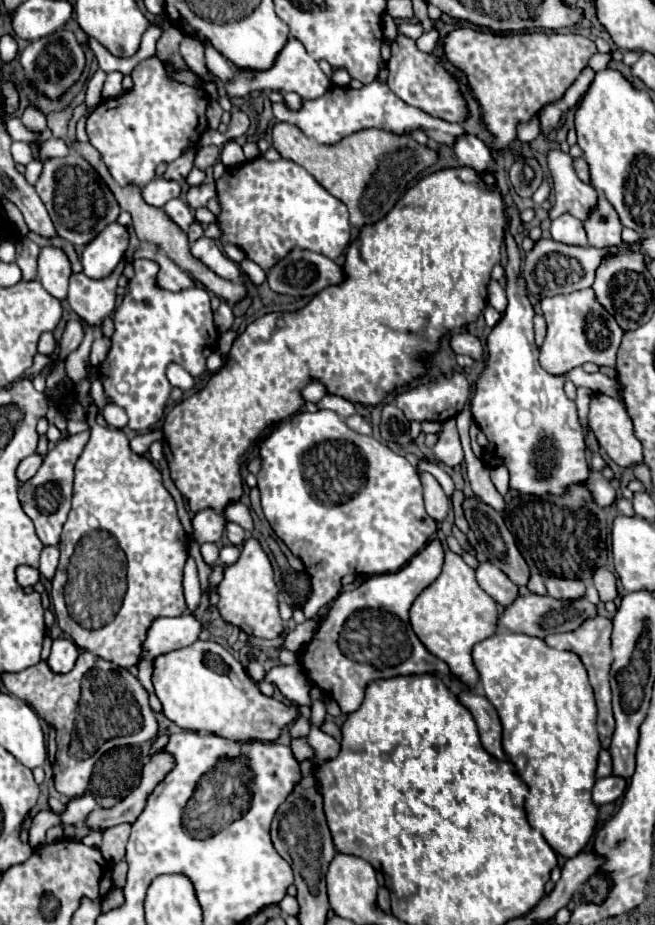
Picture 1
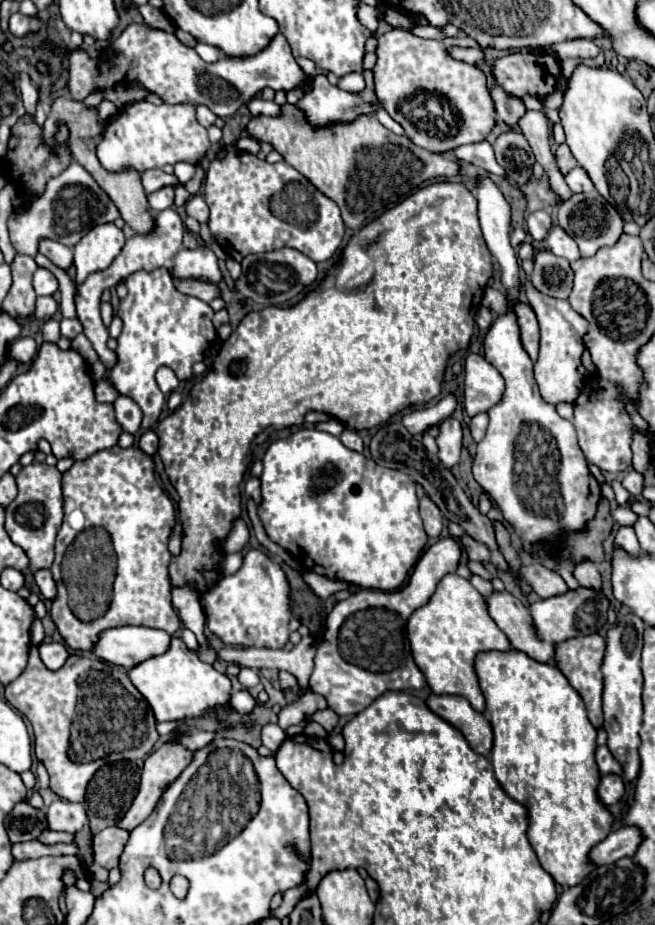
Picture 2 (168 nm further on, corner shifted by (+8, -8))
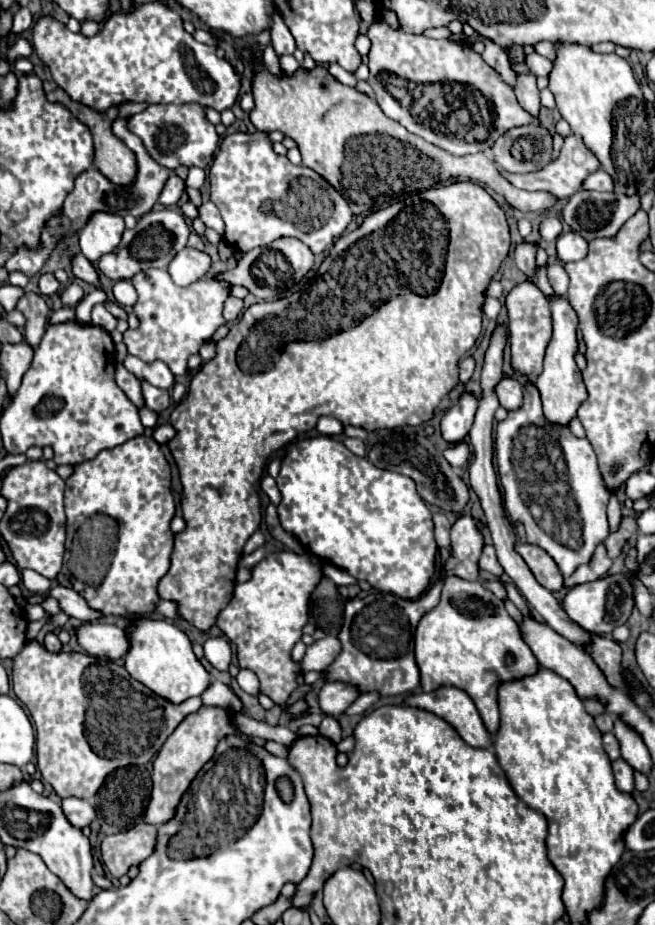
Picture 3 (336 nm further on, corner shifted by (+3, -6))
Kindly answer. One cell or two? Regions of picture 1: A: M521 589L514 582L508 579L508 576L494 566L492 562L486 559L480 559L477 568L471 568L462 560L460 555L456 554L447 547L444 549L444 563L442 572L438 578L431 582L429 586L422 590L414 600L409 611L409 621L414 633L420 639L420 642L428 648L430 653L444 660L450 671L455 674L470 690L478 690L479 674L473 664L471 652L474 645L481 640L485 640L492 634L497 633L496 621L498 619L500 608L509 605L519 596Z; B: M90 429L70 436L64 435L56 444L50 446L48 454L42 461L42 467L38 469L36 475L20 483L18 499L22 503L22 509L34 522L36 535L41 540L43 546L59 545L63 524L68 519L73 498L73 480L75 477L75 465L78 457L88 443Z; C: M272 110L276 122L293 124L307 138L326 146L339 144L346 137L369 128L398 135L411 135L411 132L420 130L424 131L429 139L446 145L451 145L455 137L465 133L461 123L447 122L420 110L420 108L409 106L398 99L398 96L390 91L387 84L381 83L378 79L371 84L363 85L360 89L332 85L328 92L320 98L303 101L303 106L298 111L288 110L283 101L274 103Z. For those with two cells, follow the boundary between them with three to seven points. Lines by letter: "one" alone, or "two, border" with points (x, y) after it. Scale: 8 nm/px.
A: two, border (475, 568), (474, 576), (477, 584), (500, 607)
B: one
C: one

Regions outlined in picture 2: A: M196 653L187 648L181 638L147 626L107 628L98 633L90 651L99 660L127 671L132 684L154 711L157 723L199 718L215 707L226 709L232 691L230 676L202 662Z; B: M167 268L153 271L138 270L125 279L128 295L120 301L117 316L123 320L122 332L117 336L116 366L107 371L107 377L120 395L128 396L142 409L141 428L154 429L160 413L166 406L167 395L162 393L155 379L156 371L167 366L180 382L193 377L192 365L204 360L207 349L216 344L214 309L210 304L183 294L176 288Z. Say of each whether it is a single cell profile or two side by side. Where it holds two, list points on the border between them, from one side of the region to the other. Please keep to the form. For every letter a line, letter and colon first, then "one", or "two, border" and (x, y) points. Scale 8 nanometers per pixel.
A: two, border (170, 636), (168, 646), (164, 651), (158, 655), (151, 655), (126, 670)
B: one

